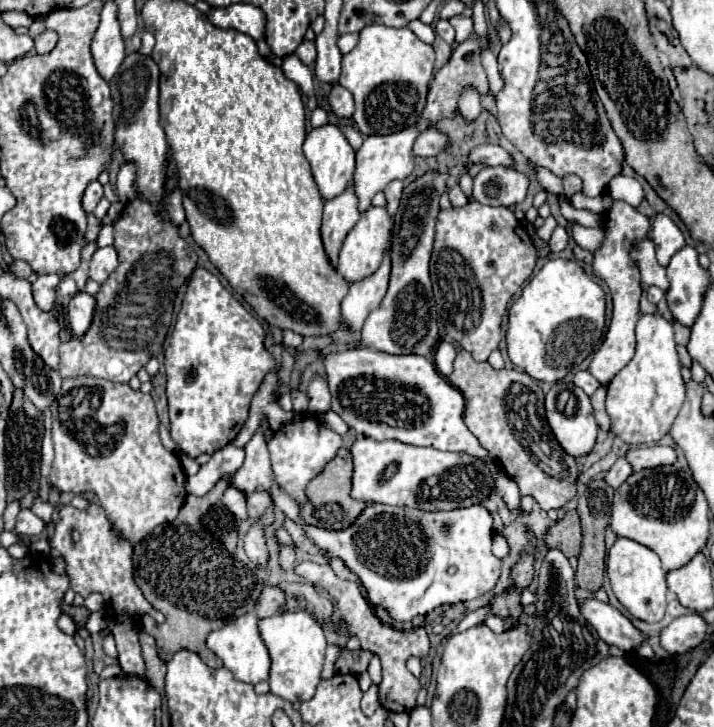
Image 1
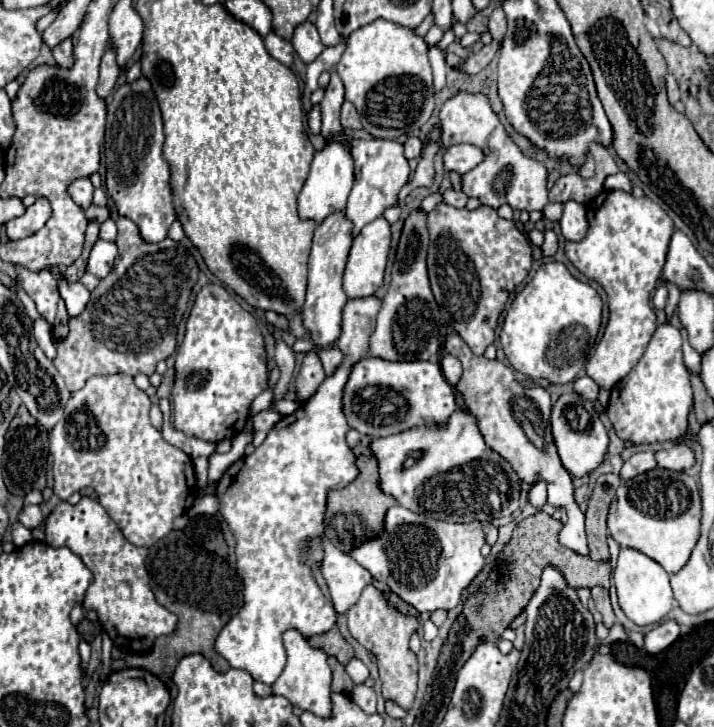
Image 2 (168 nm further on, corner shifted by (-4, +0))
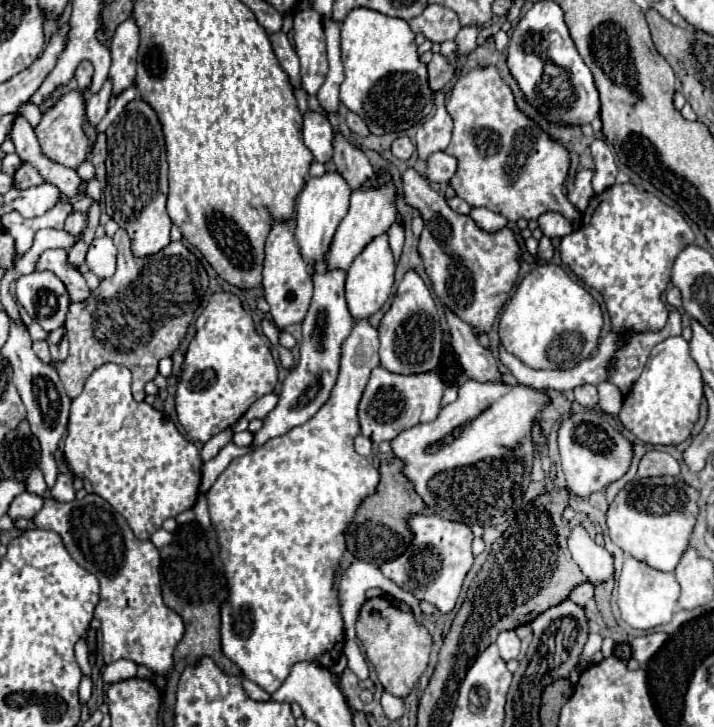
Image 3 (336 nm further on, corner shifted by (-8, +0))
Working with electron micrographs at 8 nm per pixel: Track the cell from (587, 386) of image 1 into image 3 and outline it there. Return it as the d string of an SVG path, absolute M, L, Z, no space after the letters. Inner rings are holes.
M578 386L574 388L574 398L584 408L594 408L598 404L598 390L596 386Z

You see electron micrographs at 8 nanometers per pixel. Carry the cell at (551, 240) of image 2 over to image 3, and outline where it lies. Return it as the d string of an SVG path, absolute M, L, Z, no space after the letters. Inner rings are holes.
M542 236L542 238L540 238L540 246L538 246L538 260L548 262L552 256L554 256L554 246L552 246L552 242L550 242L548 236Z

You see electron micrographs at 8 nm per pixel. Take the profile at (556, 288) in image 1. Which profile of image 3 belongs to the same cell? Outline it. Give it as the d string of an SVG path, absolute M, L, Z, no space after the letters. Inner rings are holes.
M558 264L536 266L516 288L500 316L500 340L506 352L530 368L570 370L590 358L602 330L602 310L592 294Z

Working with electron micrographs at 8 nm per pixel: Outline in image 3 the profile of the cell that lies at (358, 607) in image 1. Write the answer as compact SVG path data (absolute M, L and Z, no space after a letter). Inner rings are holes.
M368 598L358 614L356 636L366 648L368 660L378 672L378 680L386 692L406 698L428 666L432 638L424 626L414 622L412 612L404 612L386 598Z

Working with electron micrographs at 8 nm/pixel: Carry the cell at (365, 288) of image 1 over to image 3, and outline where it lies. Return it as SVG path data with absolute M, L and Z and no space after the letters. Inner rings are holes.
M362 318L356 320L352 326L350 336L344 340L342 344L342 358L340 358L340 374L338 380L330 392L330 398L324 402L324 406L302 426L296 426L292 430L288 430L284 436L272 438L268 440L264 446L260 446L260 450L248 452L236 460L230 462L230 466L218 476L218 480L212 484L212 488L208 490L208 510L210 510L210 518L216 526L218 532L218 542L220 542L220 556L222 556L222 570L224 576L228 580L228 588L230 588L230 598L226 604L222 604L222 650L224 654L242 670L242 674L256 682L260 688L264 688L268 694L276 692L280 688L280 684L286 680L286 676L290 674L292 664L296 664L298 660L314 660L320 662L320 666L330 668L342 654L342 632L344 632L344 624L342 624L342 616L340 616L340 606L338 606L338 598L336 598L336 590L334 590L334 570L338 566L338 560L342 556L342 552L346 550L346 538L344 538L344 530L346 526L352 522L358 504L362 502L364 496L372 494L374 488L378 486L380 474L378 470L354 450L354 438L360 434L360 424L358 424L358 402L360 396L364 392L364 386L370 378L370 372L378 366L378 330L370 324L370 320Z

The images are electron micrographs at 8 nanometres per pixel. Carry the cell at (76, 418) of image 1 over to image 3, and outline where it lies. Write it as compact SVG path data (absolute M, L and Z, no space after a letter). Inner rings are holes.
M104 364L96 368L86 380L82 394L72 400L68 434L64 440L64 458L68 472L58 474L56 486L50 492L52 498L70 502L74 500L74 478L88 478L94 492L126 518L134 536L138 540L150 540L150 536L162 528L164 520L176 518L196 504L202 478L202 460L198 448L178 432L172 420L162 422L162 414L156 408L132 398L130 384L132 372L120 364Z

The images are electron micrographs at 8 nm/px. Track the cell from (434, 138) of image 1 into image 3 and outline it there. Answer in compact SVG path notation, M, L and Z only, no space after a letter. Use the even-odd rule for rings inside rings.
M400 136L400 138L394 140L394 144L392 144L390 150L392 150L392 154L394 154L396 158L408 160L408 158L414 154L414 142L412 142L408 136Z

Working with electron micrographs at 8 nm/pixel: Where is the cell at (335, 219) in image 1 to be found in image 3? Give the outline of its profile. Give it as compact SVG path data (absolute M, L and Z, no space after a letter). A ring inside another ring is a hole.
M320 260L312 268L312 284L314 284L314 294L310 308L306 312L306 318L302 322L302 346L300 346L300 360L298 364L290 370L290 374L284 380L282 392L280 392L280 402L278 406L264 418L264 426L254 434L254 440L250 446L242 448L244 452L260 448L264 442L270 438L282 436L294 426L304 424L316 410L328 400L328 394L336 382L338 376L338 360L340 360L340 344L346 340L346 336L352 330L354 318L350 316L346 298L344 298L344 280L346 272L336 268L332 270L326 260Z

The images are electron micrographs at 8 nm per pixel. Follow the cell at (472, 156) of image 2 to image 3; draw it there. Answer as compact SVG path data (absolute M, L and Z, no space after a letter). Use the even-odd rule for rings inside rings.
M436 152L428 158L428 180L430 182L450 182L458 170L458 160L452 154Z

